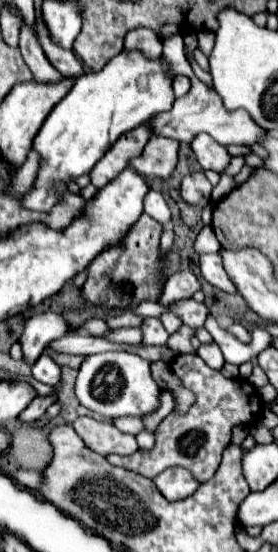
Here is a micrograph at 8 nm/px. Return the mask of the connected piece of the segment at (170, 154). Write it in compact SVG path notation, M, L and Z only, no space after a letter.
M153 137L145 145L143 153L133 159L129 165L145 177L157 177L157 179L169 179L179 155L179 143L165 137Z

